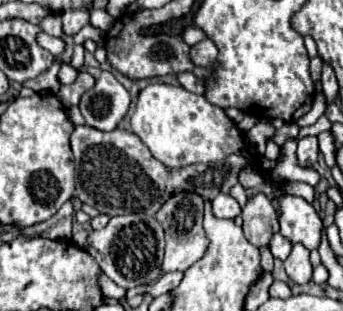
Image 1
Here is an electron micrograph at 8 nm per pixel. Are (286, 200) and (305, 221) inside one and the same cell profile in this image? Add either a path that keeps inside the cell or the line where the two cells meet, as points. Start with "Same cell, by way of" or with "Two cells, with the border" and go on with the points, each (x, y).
Same cell, by way of (293, 212)

